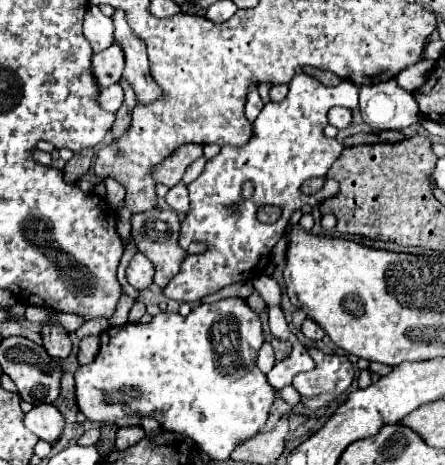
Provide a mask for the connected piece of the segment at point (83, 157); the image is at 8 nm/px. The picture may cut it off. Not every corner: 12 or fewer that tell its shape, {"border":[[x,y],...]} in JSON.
{"border":[[84,149],[64,167],[66,181],[86,175],[96,151]]}

